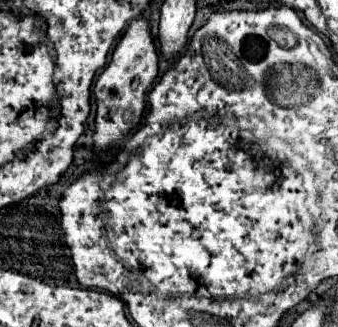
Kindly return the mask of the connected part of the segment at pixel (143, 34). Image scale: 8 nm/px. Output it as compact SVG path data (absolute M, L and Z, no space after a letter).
M137 17L129 23L127 31L119 39L111 63L105 67L101 77L95 83L95 105L97 105L97 119L95 119L95 147L99 151L109 149L111 143L121 143L127 133L139 125L143 109L145 109L145 95L153 87L157 79L157 49L151 35L151 25L147 19Z

